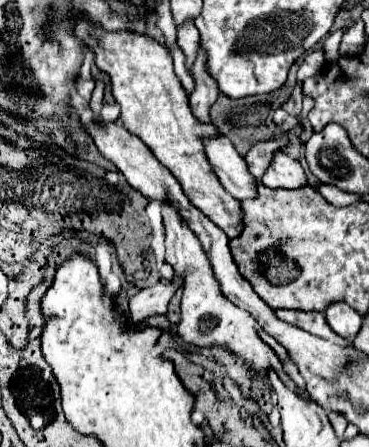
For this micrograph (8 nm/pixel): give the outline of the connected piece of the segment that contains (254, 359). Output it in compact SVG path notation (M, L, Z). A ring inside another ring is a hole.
M162 201L162 219L164 219L164 227L166 227L166 261L172 263L176 273L184 275L184 295L182 295L182 321L178 327L178 335L188 341L194 343L196 347L212 347L214 343L220 343L232 351L236 351L238 359L244 359L250 367L258 369L258 371L268 371L268 367L274 367L280 375L280 379L284 383L288 383L288 387L294 387L294 391L300 391L304 397L308 397L308 393L304 389L300 389L284 371L282 371L282 363L280 359L274 355L274 351L258 337L256 333L256 323L254 319L250 319L250 315L246 315L246 311L234 307L230 301L226 301L220 291L218 291L218 283L210 271L210 263L198 243L198 237L190 231L186 219L180 215L180 211L176 207L170 205L170 201Z

